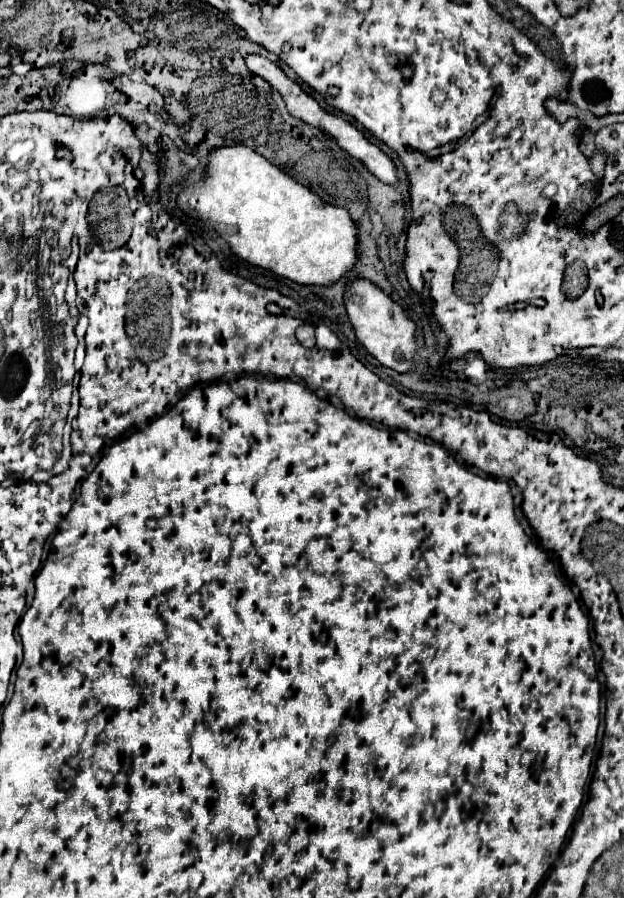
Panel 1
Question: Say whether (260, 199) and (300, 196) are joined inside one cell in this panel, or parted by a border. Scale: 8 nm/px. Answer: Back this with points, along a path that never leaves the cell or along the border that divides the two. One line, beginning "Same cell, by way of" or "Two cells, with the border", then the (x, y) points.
Same cell, by way of (279, 211)

